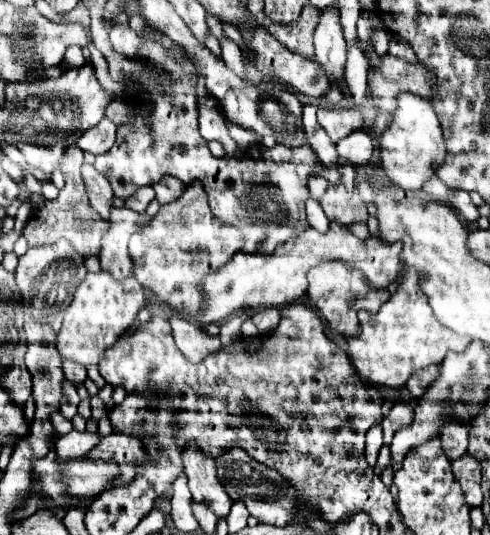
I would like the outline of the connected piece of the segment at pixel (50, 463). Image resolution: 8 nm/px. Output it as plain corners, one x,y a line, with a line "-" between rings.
54,443
50,444
50,452
44,458
34,460
32,466
32,477
38,476
42,480
42,494
50,496
56,500
56,504
60,508
68,508
74,506
70,500
66,500
64,496
74,496
74,498
94,498
98,496
104,488
106,482
114,476
120,475
118,464
114,461
104,462
102,460
70,460
64,463
58,463
56,453
54,452

